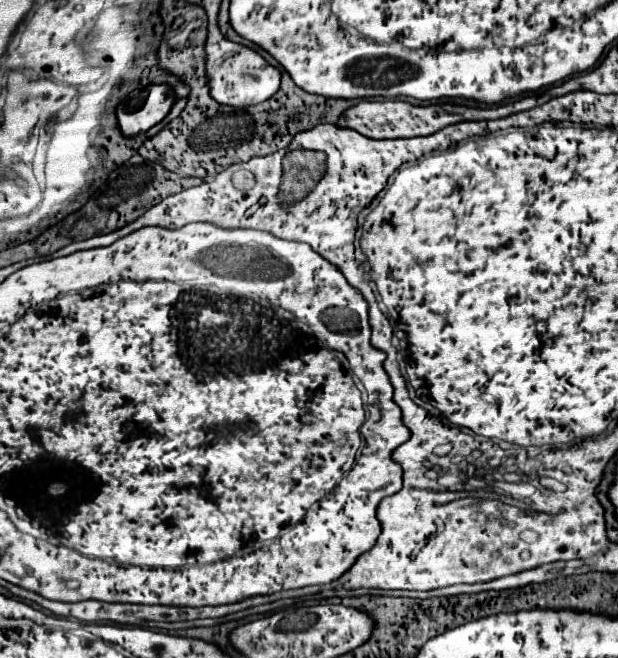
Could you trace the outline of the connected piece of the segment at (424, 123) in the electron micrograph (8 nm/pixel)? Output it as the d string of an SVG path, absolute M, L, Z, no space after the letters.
M361 100L359 104L347 108L339 120L337 126L351 128L367 138L375 140L387 140L387 138L411 138L411 136L429 136L449 124L457 124L463 120L497 120L505 118L509 114L521 112L521 100L511 104L499 104L499 106L483 106L483 108L469 108L469 106L453 106L453 104L431 104L431 106L413 106L409 102L401 100L381 100L381 102L367 102Z

